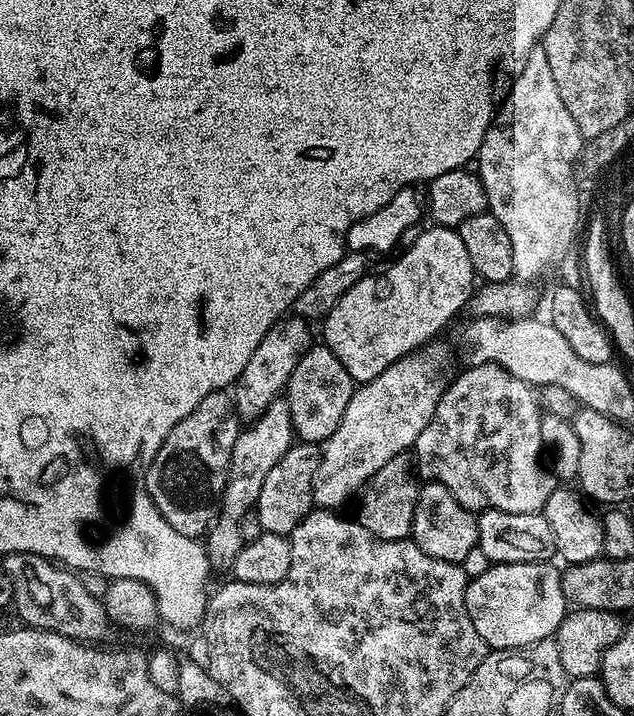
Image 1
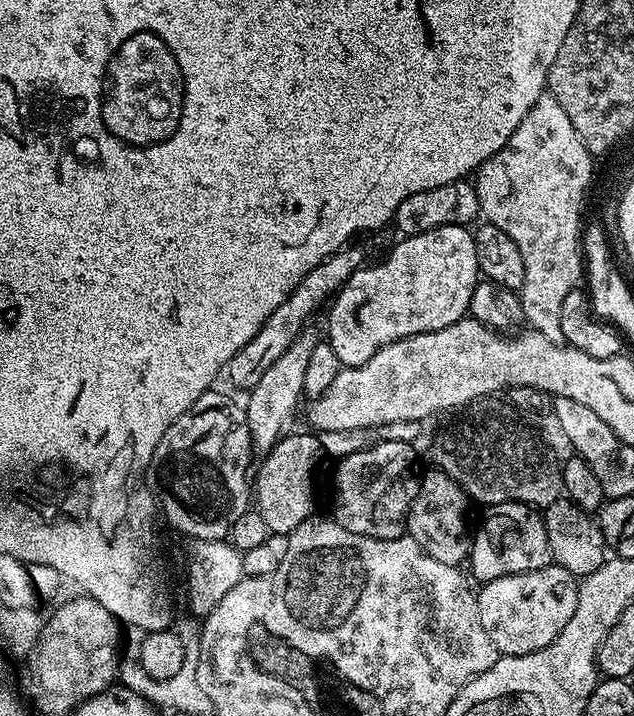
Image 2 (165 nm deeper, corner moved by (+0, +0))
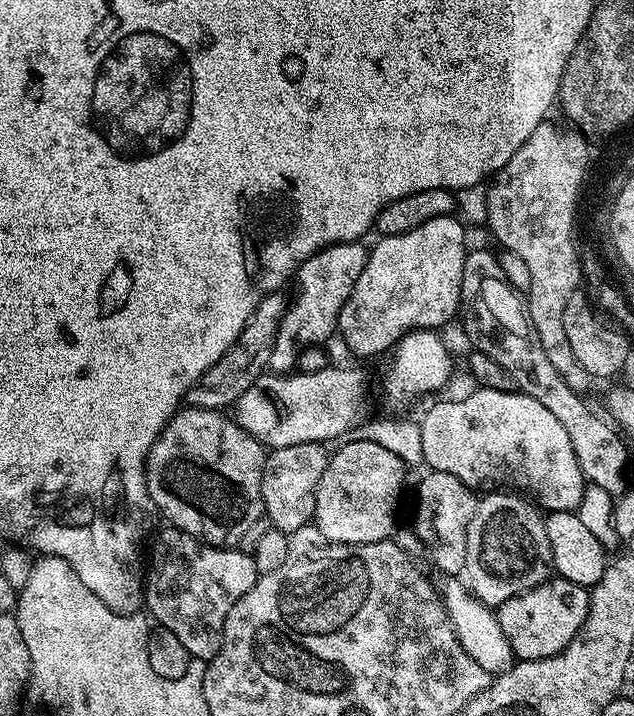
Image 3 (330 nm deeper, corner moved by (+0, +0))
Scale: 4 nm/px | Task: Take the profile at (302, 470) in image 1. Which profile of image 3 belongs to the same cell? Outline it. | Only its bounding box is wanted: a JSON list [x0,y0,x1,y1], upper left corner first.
[262,443,329,534]

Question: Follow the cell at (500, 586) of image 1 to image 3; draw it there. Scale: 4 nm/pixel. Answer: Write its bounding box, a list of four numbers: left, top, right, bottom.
[496,578,589,661]

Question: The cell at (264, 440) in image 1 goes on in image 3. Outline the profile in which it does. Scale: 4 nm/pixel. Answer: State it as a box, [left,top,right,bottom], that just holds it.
[267,240,369,373]

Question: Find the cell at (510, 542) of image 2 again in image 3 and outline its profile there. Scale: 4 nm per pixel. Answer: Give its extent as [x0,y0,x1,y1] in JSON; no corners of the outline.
[466,490,553,606]

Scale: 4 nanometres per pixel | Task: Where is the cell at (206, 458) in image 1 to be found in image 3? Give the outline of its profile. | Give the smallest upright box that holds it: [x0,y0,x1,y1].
[144,406,265,546]

